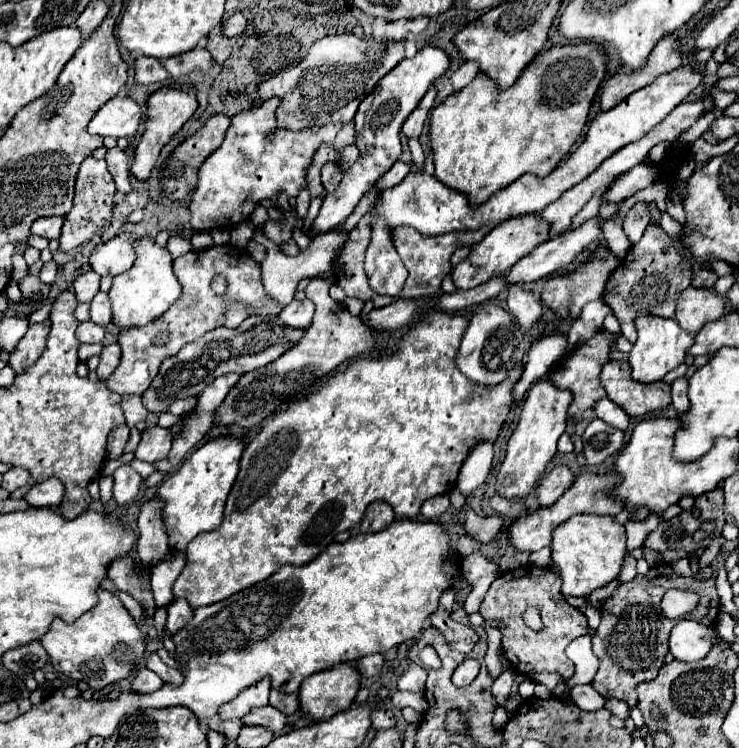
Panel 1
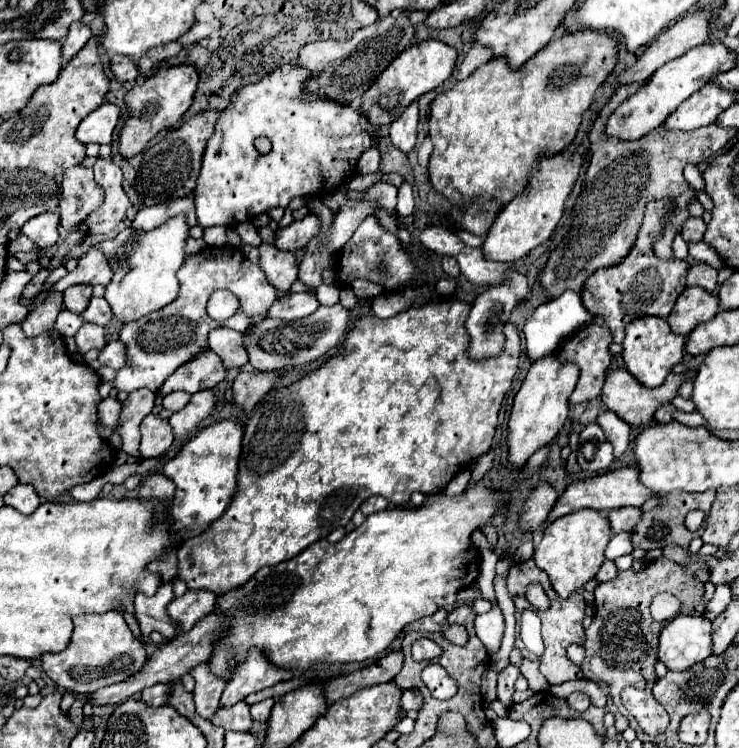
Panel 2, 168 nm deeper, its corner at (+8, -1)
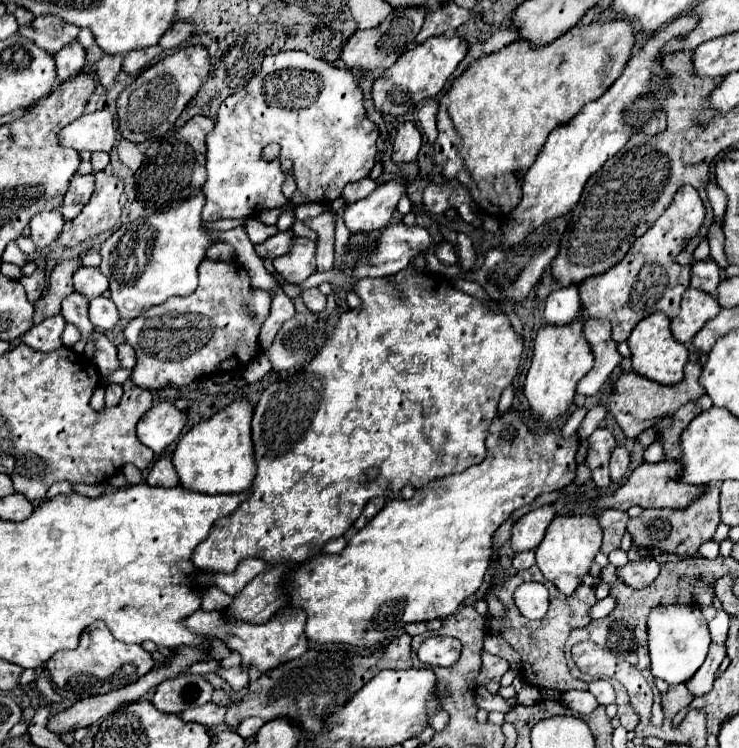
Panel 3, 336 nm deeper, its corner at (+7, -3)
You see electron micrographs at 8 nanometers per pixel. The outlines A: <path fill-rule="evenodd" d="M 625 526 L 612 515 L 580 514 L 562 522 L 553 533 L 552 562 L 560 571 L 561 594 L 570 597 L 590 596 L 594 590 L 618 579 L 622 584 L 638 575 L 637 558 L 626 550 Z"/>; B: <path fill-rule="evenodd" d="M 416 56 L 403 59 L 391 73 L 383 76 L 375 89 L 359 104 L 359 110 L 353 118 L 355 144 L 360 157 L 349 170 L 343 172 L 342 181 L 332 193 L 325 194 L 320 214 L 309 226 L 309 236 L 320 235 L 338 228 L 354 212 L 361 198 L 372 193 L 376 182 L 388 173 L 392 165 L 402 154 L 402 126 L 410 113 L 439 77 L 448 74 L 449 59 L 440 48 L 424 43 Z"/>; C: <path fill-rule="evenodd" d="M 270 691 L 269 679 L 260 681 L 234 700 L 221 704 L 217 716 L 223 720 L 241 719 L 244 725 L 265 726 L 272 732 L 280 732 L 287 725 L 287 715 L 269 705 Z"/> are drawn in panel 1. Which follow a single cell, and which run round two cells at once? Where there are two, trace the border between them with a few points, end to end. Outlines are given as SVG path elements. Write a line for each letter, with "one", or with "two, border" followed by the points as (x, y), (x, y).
A: two, border (627, 552), (623, 557), (623, 564), (617, 578)
B: one
C: two, border (269, 705), (255, 708), (246, 716), (240, 718)

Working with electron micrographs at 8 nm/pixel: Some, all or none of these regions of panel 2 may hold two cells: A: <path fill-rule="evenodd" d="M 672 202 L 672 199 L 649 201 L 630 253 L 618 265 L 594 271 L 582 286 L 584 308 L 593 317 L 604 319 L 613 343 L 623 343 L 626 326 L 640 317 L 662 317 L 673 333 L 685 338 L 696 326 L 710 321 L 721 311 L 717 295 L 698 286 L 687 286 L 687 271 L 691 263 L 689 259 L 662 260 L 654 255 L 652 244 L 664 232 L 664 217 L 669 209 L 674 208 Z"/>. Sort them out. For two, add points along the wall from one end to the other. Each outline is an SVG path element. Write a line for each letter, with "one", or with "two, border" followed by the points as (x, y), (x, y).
A: two, border (687, 286), (679, 294), (666, 319)

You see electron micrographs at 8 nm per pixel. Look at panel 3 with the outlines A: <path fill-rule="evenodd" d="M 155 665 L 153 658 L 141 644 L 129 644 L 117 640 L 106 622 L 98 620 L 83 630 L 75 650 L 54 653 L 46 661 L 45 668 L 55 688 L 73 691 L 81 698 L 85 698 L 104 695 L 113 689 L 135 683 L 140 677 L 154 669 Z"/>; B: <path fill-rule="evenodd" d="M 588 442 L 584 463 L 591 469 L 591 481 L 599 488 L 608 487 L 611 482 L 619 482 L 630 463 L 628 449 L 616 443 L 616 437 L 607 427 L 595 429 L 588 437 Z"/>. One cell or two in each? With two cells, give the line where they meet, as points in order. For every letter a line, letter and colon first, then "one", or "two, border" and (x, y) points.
A: one
B: two, border (616, 443), (610, 454), (608, 465), (609, 477), (612, 481)

